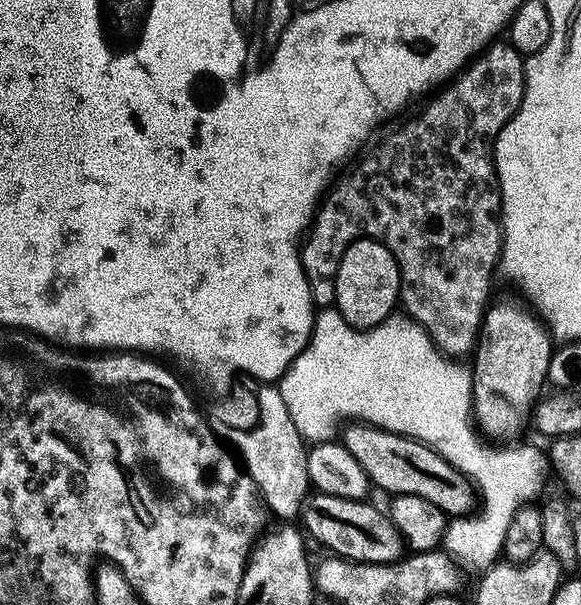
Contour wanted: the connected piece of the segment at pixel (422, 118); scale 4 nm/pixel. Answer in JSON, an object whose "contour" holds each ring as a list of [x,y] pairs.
{"contour":[[[495,41],[487,46],[478,57],[470,59],[458,71],[453,80],[445,83],[433,96],[427,97],[424,102],[426,107],[423,110],[416,111],[411,118],[403,117],[401,119],[403,122],[399,126],[387,125],[385,127],[387,130],[384,131],[385,129],[383,129],[353,159],[352,164],[347,165],[339,173],[336,181],[326,191],[314,215],[313,223],[300,246],[302,251],[302,267],[310,285],[310,295],[314,297],[315,307],[326,308],[335,301],[334,281],[337,279],[337,269],[340,268],[341,257],[344,256],[348,246],[358,238],[374,238],[391,250],[392,256],[395,257],[399,264],[399,272],[402,277],[401,309],[406,309],[403,311],[429,334],[430,339],[434,341],[435,346],[443,354],[447,356],[462,356],[458,354],[467,353],[466,355],[469,355],[475,349],[482,328],[482,319],[486,317],[488,303],[491,301],[490,285],[494,282],[494,274],[496,278],[496,271],[499,269],[502,257],[502,193],[498,183],[498,173],[494,167],[494,142],[498,138],[498,133],[508,124],[510,117],[520,108],[525,91],[526,72],[523,55],[519,54],[513,46],[505,41]]]}

